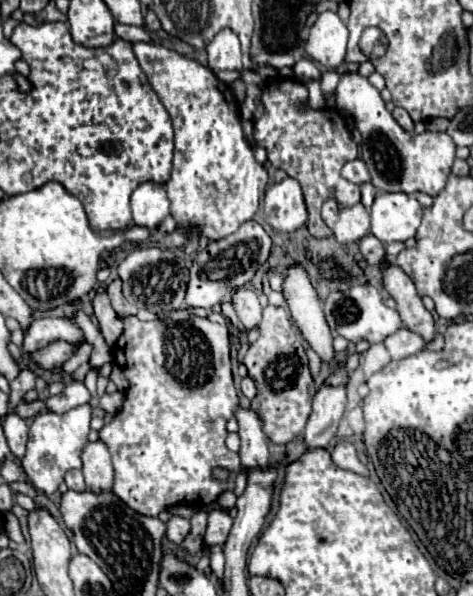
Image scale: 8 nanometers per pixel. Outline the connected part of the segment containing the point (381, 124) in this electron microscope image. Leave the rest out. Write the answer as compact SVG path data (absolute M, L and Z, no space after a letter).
M346 72L334 90L336 104L342 112L354 116L356 128L362 134L362 158L368 166L372 184L380 192L424 192L428 196L436 196L446 186L450 176L450 168L454 162L456 144L450 140L446 132L424 132L424 134L408 134L400 128L400 124L386 110L380 92L358 72Z

